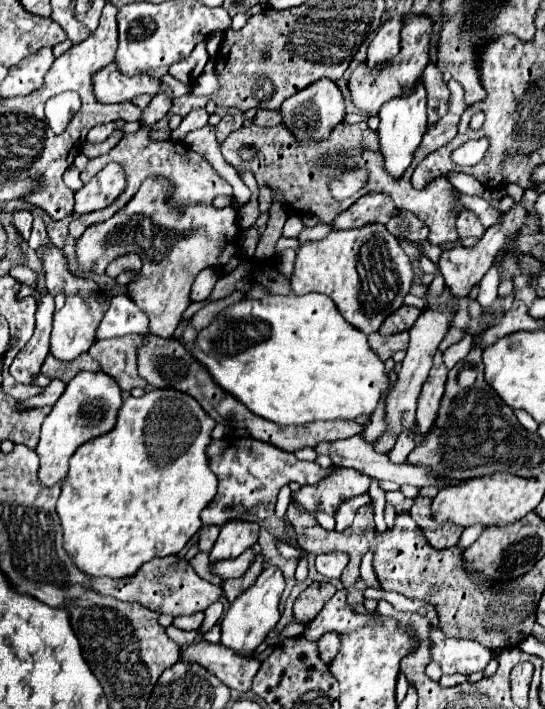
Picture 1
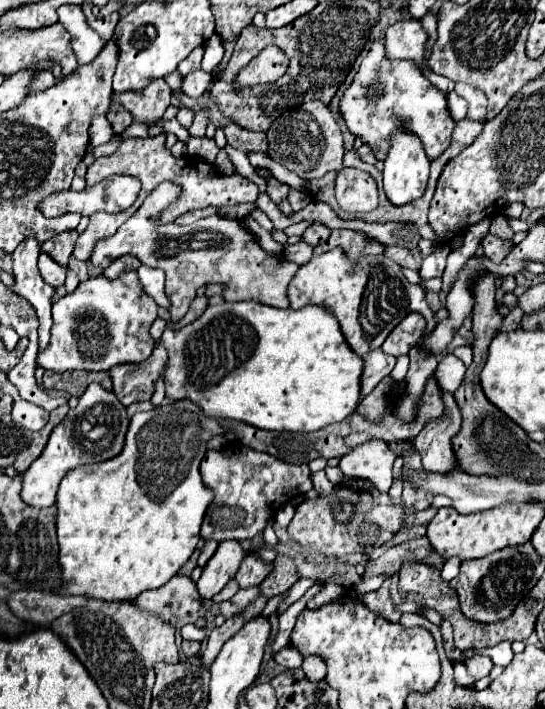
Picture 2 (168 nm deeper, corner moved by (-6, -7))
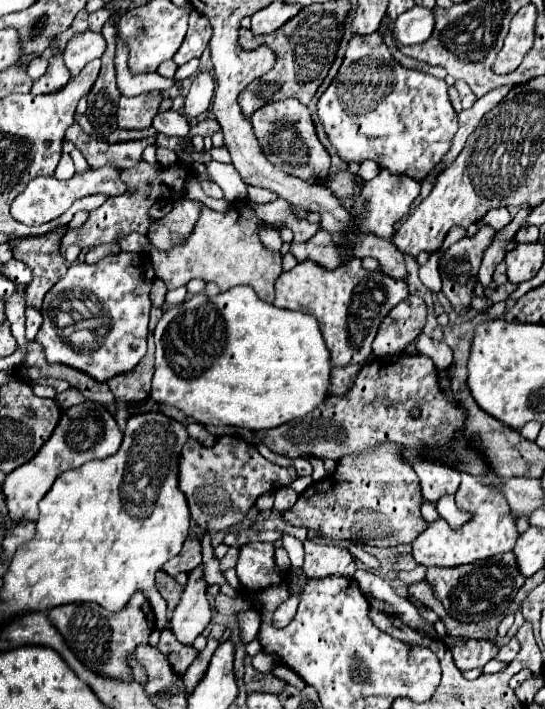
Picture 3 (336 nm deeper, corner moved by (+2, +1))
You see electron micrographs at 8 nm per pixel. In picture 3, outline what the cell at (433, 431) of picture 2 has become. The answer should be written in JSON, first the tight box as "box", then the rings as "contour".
{"box":[414,453,460,503],"contour":[[[414,453],[418,459],[414,463],[414,471],[420,479],[422,487],[422,497],[430,503],[438,503],[440,497],[444,495],[454,495],[460,487],[460,473],[452,467],[446,467],[438,461],[428,461],[422,455]]]}

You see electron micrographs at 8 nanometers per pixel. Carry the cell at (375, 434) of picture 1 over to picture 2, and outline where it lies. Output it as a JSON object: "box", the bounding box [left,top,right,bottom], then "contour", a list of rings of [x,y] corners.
{"box":[340,441,394,493],"contour":[[[368,441],[356,447],[352,453],[340,459],[342,473],[349,477],[368,479],[382,493],[388,493],[392,485],[394,451],[388,451],[384,441]]]}

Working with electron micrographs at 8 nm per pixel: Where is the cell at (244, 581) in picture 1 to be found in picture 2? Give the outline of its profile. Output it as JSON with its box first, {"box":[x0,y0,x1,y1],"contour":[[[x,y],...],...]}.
{"box":[202,611,244,667],"contour":[[[242,611],[234,613],[222,627],[216,627],[208,639],[208,647],[202,655],[202,661],[204,661],[204,667],[210,667],[210,663],[216,659],[218,651],[222,649],[222,645],[244,625],[244,619],[242,619]]]}

